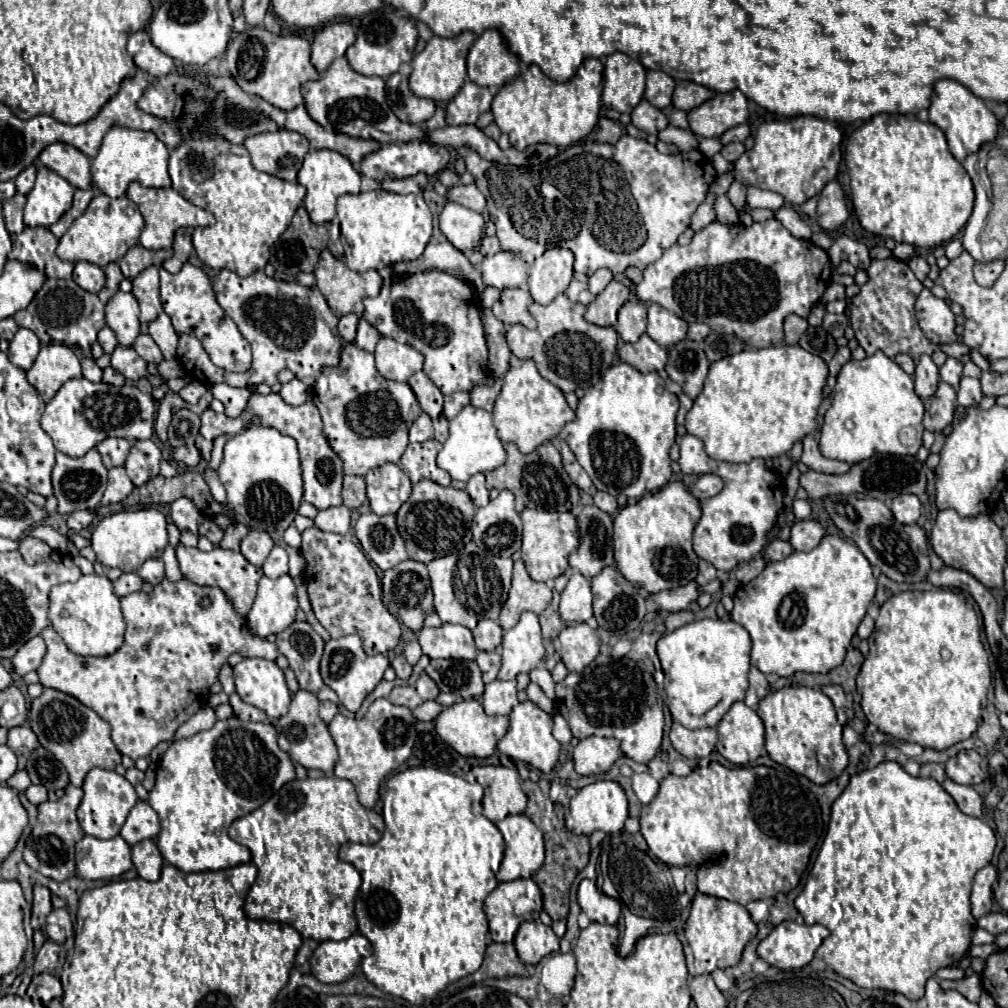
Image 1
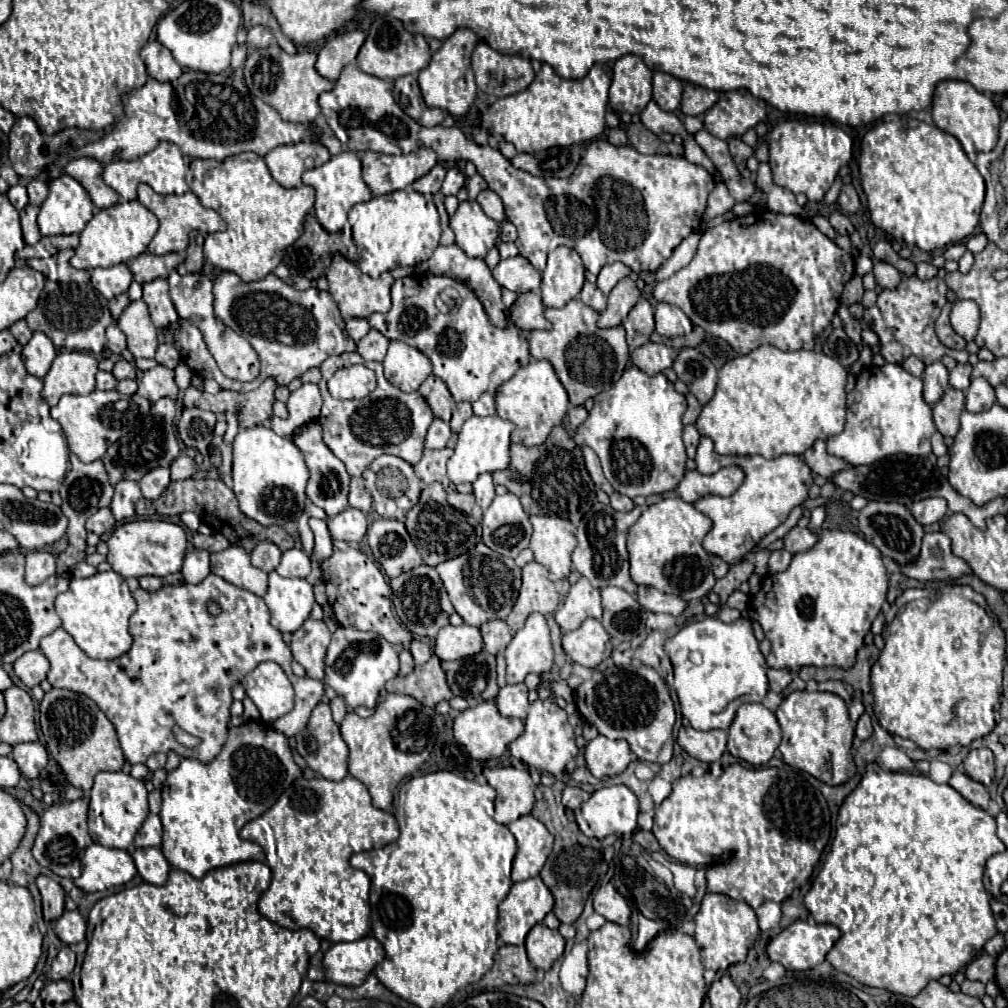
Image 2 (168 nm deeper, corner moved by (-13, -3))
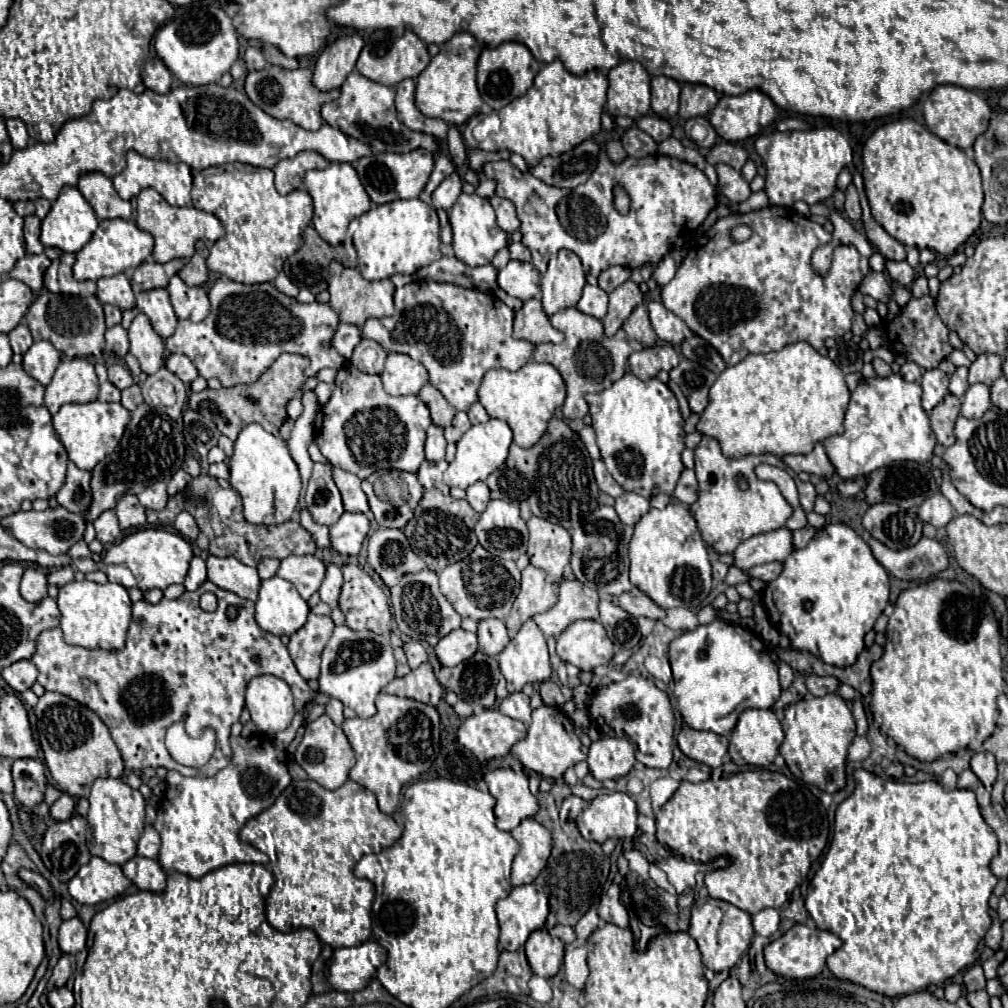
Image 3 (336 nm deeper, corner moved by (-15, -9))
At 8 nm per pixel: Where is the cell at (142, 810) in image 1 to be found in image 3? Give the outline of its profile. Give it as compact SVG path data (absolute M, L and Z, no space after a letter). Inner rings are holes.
M145 826L145 832L143 832L143 836L139 838L139 844L137 844L137 854L145 856L145 858L157 858L159 846L161 846L159 832L153 826Z

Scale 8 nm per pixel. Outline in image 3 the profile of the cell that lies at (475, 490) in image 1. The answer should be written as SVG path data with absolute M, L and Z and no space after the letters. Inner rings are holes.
M475 482L467 488L467 502L477 510L483 512L489 502L489 488L485 482Z

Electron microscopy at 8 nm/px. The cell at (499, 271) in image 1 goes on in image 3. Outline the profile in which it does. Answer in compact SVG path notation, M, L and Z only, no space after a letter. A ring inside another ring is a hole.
M511 260L505 268L499 270L497 282L509 296L515 296L521 300L531 300L541 296L539 272L533 268L531 262Z

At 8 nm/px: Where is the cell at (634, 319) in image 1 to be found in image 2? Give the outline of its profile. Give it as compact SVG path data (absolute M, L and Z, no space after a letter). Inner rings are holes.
M641 298L629 316L623 320L623 328L627 330L627 340L629 340L629 350L639 348L641 344L647 344L651 334L655 332L655 318L653 318L653 306Z

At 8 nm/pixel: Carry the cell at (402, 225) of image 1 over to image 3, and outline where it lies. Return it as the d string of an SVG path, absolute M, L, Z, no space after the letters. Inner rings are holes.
M421 198L371 206L369 212L350 222L348 232L359 254L357 268L367 280L385 280L393 274L415 274L419 268L441 258L439 218Z

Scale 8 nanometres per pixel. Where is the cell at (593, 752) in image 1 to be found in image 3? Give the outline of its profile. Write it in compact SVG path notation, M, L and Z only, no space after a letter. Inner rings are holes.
M601 738L589 746L589 772L597 780L617 780L635 764L633 746L627 742L627 738Z

